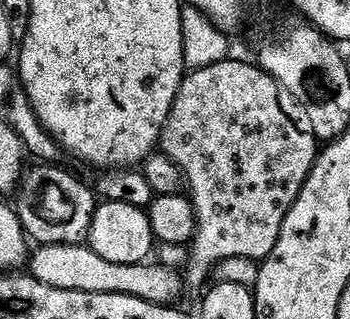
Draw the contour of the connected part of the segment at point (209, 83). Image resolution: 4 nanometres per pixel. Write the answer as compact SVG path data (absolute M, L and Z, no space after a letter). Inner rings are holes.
M221 61L207 69L193 70L178 88L172 111L162 126L161 152L169 157L172 164L177 165L184 185L190 188L188 200L196 224L188 246L190 262L186 265L184 281L189 288L191 285L199 290L207 284L205 281L210 277L210 268L221 261L265 261L280 239L282 218L288 215L296 203L316 156L315 138L305 137L282 110L278 82L273 81L257 64L230 64ZM230 217L250 218L246 225L238 225L233 229Z

